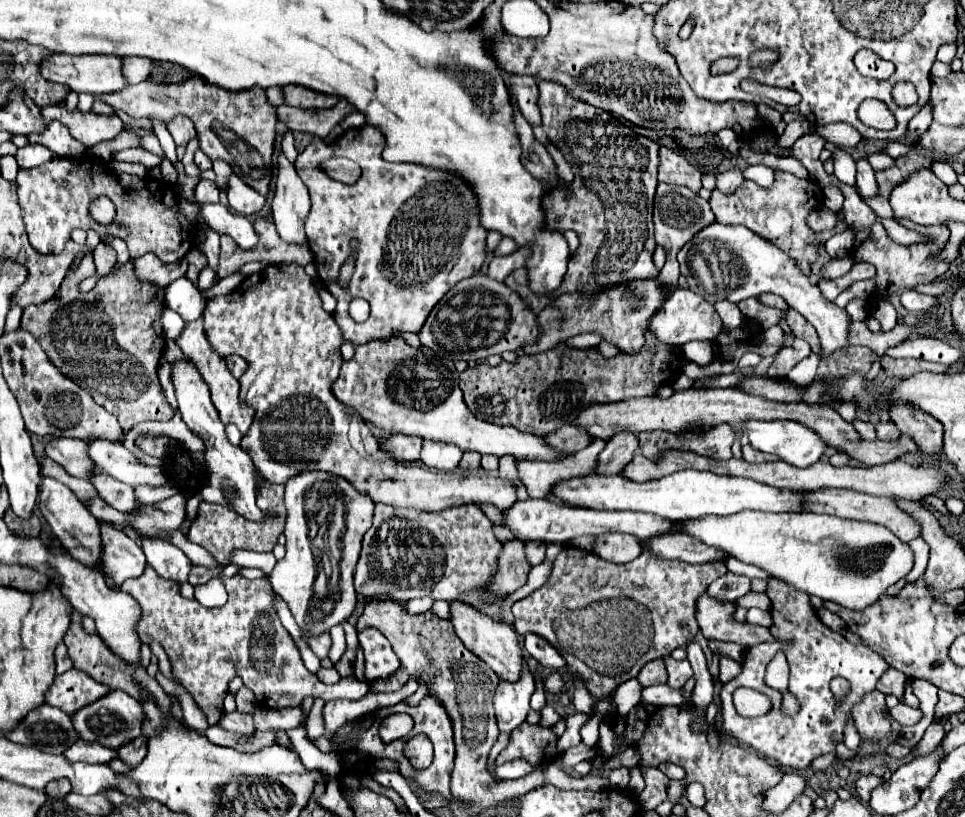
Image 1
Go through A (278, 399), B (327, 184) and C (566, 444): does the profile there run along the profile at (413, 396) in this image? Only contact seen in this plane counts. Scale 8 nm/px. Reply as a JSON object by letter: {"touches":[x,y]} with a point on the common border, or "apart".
{"A":{"touches":[341,400]},"B":{"touches":[375,338]},"C":{"touches":[553,446]}}

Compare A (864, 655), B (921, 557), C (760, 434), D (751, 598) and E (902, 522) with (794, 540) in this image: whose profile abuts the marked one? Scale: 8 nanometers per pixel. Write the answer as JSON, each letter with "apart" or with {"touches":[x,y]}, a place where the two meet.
{"A":{"touches":[789,585]},"B":{"touches":[913,559]},"C":"apart","D":"apart","E":{"touches":[860,520]}}

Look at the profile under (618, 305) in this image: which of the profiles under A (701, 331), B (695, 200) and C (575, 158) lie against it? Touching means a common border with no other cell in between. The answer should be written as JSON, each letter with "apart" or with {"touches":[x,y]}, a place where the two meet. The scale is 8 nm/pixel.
{"A":{"touches":[659,309]},"B":{"touches":[661,286]},"C":{"touches":[605,291]}}

